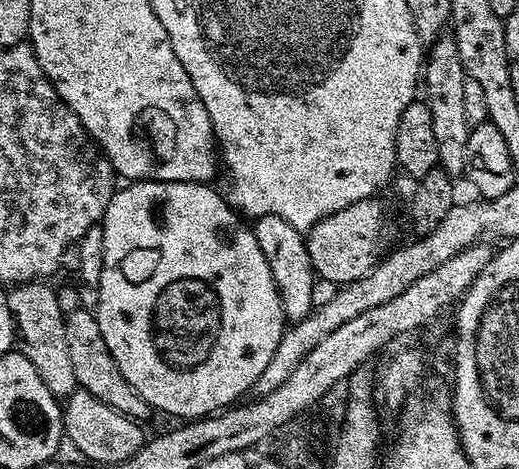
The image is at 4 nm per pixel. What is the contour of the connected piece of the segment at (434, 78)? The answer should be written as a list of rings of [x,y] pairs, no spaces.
[[[451,35],[439,37],[429,47],[422,78],[424,92],[427,92],[426,101],[432,110],[432,131],[435,133],[438,165],[452,178],[461,177],[466,169],[467,140],[471,129],[464,107],[464,82],[468,77]]]

